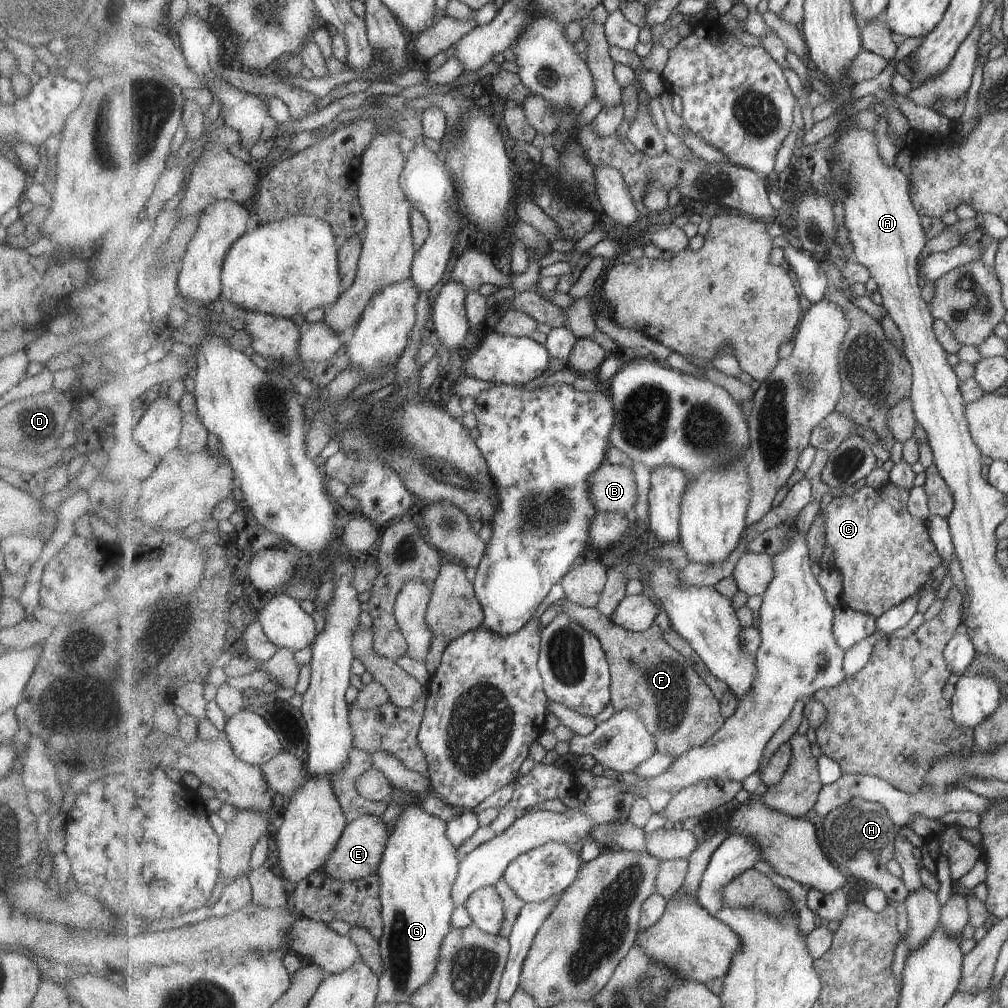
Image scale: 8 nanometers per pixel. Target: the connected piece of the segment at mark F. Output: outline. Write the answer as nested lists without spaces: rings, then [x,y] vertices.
[[[567,598],[553,604],[599,638],[612,671],[610,703],[615,712],[631,710],[643,718],[655,736],[657,752],[679,758],[703,746],[724,726],[726,718],[716,693],[692,663],[665,640],[661,626],[654,623],[647,631],[633,632],[615,624],[597,607],[585,608]]]

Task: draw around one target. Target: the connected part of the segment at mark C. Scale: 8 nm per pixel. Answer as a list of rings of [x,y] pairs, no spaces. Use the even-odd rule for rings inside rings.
[[[887,482],[879,488],[864,485],[851,496],[835,497],[822,511],[827,532],[827,547],[833,550],[834,566],[843,577],[842,602],[856,611],[883,616],[894,606],[921,593],[931,580],[933,570],[943,561],[935,543],[931,540],[925,520],[915,518],[908,510],[911,496],[909,489],[899,488]]]

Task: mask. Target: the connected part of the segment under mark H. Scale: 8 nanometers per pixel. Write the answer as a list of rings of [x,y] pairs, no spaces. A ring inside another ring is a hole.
[[[856,798],[824,817],[822,848],[835,864],[848,870],[849,875],[871,882],[891,900],[905,903],[910,892],[908,885],[887,870],[887,864],[896,855],[897,828],[893,815],[884,805]]]

